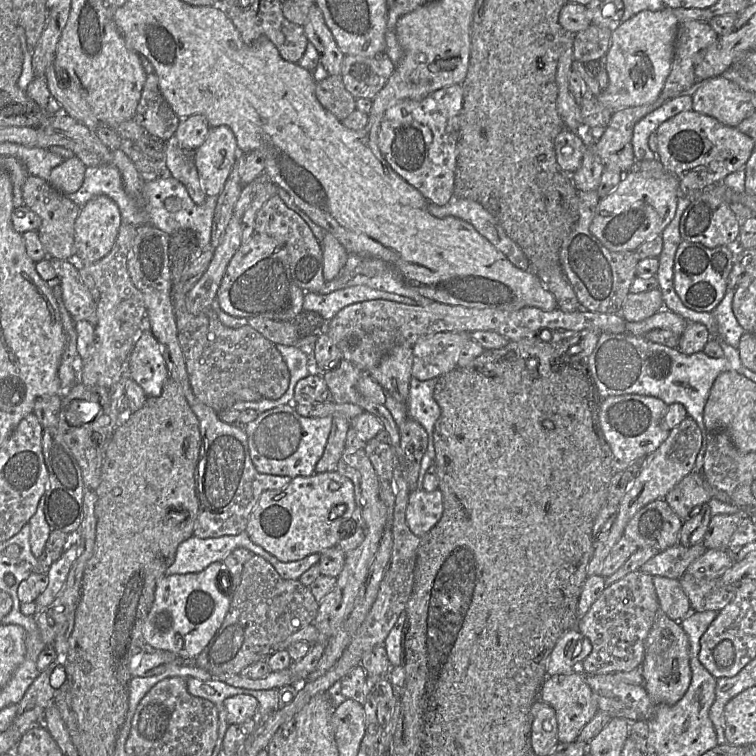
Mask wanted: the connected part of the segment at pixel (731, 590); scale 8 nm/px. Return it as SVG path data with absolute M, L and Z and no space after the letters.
M686 572L679 580L689 599L692 611L719 612L735 597L737 586L724 584L720 578L697 578Z

